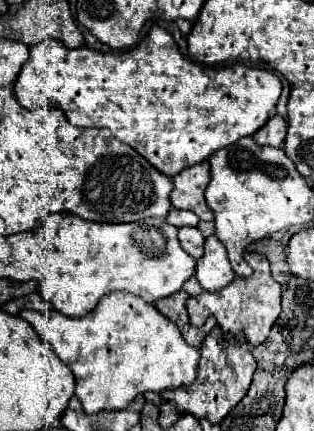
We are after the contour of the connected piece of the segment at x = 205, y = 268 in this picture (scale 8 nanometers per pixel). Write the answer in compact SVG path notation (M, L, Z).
M217 236L205 238L205 254L201 260L197 260L195 276L197 276L199 284L209 292L215 292L215 290L227 286L235 278L235 272L231 270L225 246L221 244L221 240Z

